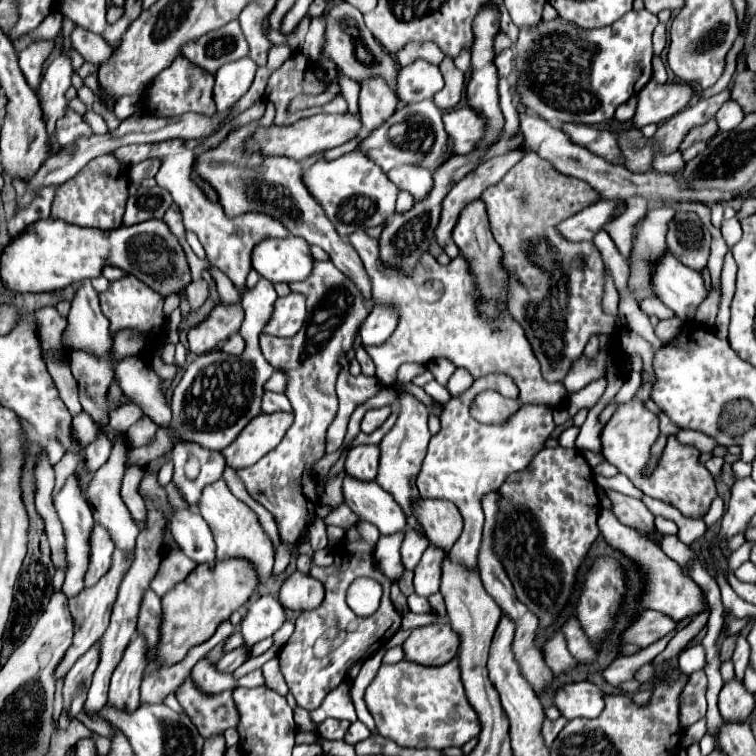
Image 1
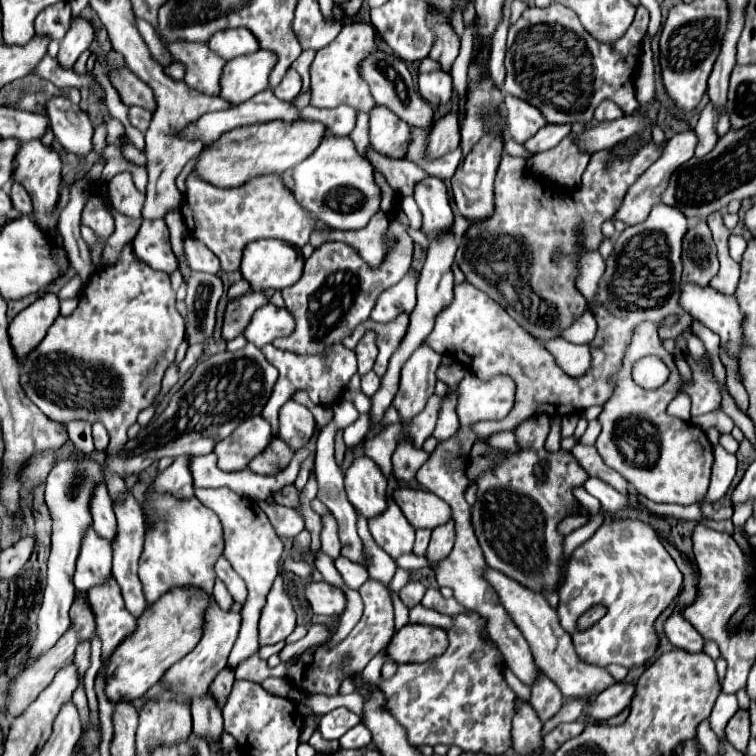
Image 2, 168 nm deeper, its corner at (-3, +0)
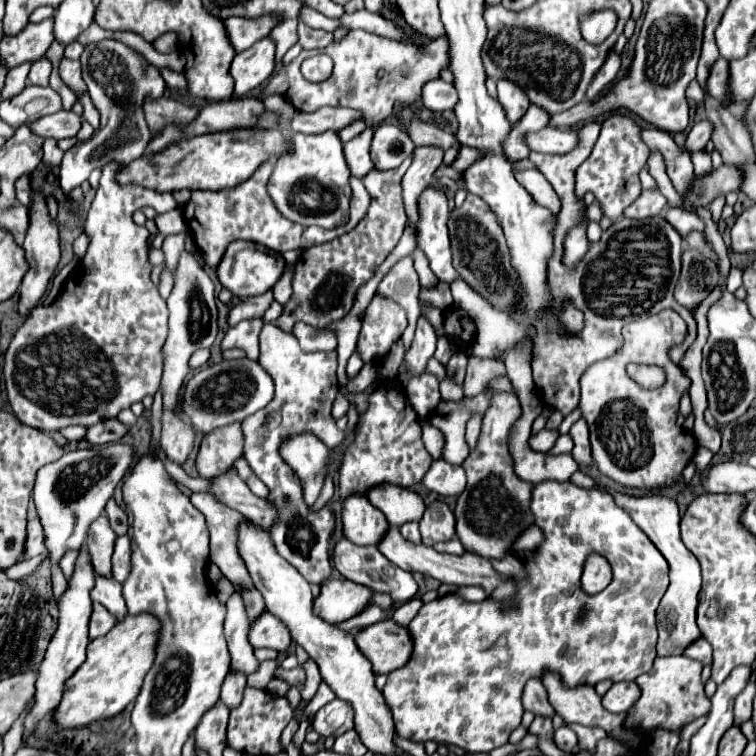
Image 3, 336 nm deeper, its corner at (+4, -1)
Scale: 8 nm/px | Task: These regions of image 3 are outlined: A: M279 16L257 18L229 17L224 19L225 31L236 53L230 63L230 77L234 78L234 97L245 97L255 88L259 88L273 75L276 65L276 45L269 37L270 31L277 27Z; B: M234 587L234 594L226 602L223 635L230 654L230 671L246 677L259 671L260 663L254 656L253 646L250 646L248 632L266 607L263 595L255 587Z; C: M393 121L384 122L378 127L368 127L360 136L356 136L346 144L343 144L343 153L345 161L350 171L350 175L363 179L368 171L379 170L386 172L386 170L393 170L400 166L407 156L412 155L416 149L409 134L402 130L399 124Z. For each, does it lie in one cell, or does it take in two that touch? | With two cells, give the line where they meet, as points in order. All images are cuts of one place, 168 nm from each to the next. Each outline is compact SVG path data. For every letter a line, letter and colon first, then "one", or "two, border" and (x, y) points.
A: two, border (268, 37), (262, 37), (246, 49), (236, 53)
B: two, border (235, 592), (240, 595), (249, 625)
C: two, border (375, 128), (369, 146), (369, 156), (374, 168)

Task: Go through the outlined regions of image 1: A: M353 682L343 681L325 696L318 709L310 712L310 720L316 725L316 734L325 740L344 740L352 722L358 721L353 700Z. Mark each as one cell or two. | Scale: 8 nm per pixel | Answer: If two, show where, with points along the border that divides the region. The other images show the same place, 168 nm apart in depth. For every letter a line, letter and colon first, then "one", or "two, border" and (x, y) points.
A: two, border (351, 722), (345, 719), (329, 717), (316, 726)

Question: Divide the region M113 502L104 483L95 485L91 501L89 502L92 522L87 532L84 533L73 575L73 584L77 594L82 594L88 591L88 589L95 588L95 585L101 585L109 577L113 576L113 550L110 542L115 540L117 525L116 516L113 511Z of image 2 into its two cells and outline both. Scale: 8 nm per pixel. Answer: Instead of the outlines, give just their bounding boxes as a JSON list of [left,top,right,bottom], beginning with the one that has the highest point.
[[89,483,117,543],[73,526,113,594]]

